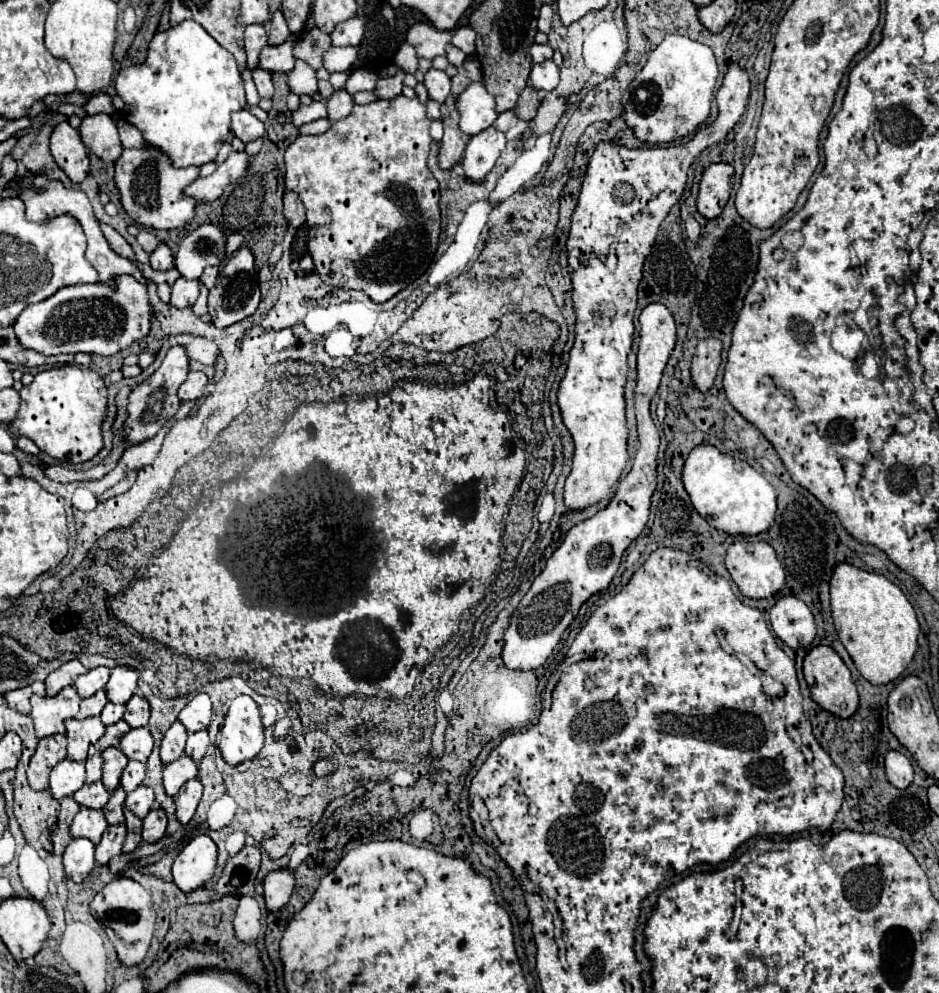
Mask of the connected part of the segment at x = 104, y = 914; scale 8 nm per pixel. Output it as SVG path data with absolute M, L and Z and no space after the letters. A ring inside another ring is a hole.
M118 876L94 896L90 910L92 916L106 928L106 934L118 952L118 960L126 966L140 964L150 948L150 940L154 934L156 914L150 894L136 880Z

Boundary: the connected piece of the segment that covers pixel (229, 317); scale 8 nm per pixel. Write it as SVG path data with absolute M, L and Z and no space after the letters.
M240 246L240 250L224 264L214 288L208 292L208 314L216 328L226 328L234 322L252 316L258 308L258 302L260 302L260 282L254 268L254 256L246 246Z

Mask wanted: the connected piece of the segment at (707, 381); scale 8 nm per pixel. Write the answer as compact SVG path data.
M708 338L698 342L696 354L692 358L692 378L696 382L696 388L706 392L714 384L718 366L720 366L720 352L722 352L722 342Z

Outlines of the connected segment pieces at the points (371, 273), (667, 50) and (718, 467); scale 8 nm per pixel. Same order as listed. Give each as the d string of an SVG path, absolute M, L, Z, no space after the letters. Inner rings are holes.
M396 96L392 100L374 100L370 104L364 104L364 106L354 106L352 112L332 124L328 128L328 132L324 134L318 134L318 136L298 136L286 150L284 154L284 162L286 162L286 176L284 176L284 182L286 182L286 190L292 190L300 196L304 208L306 208L306 224L308 224L308 252L314 260L314 268L316 272L320 274L320 278L330 284L330 286L336 286L336 288L344 288L344 290L362 290L366 292L374 302L386 302L390 300L396 292L400 292L402 288L406 288L408 284L412 284L418 276L422 276L426 272L426 268L430 266L430 260L436 252L436 246L438 246L438 236L440 236L440 208L438 208L438 198L440 198L440 192L438 192L438 182L436 178L430 174L428 166L426 166L426 158L428 158L428 152L430 152L430 118L426 116L426 106L418 102L418 98L406 98L406 96Z
M666 34L650 52L646 66L622 96L626 122L634 130L636 138L648 144L666 144L684 138L708 118L716 80L716 58L706 44L686 36Z
M698 444L686 458L682 470L682 484L700 516L718 530L728 534L758 534L774 524L776 492L772 484L756 472L748 462L722 454L712 444Z

